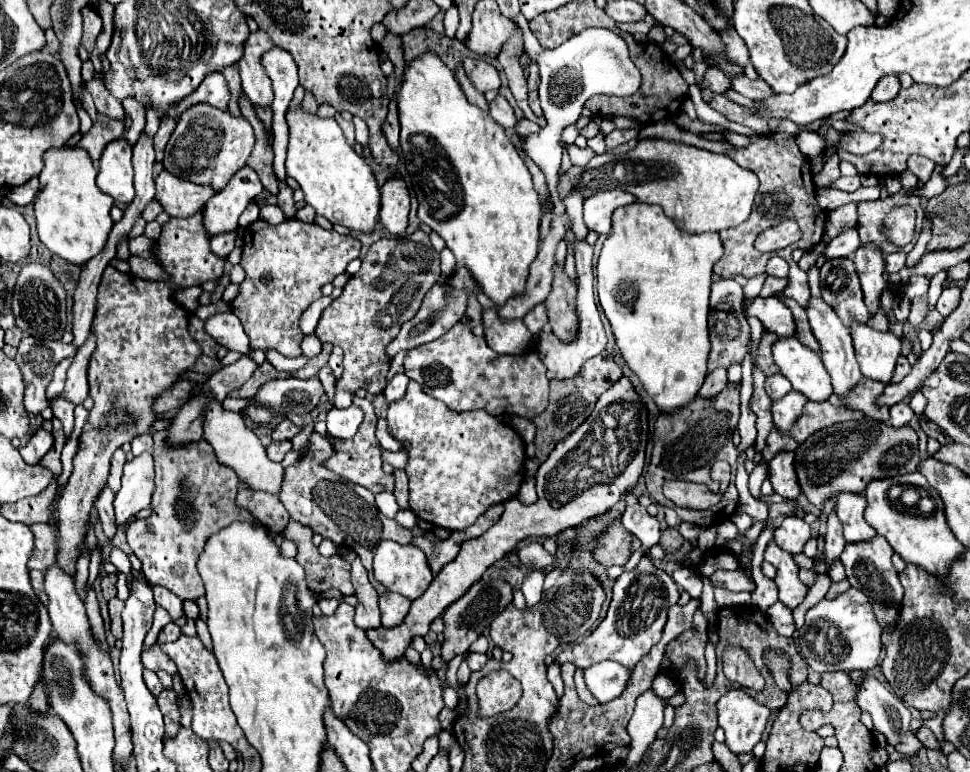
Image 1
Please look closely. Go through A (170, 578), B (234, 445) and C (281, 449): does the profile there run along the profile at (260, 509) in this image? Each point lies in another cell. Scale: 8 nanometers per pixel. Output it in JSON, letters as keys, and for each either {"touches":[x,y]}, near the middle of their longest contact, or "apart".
{"A":{"touches":[241,507]},"B":{"touches":[263,491]},"C":"apart"}

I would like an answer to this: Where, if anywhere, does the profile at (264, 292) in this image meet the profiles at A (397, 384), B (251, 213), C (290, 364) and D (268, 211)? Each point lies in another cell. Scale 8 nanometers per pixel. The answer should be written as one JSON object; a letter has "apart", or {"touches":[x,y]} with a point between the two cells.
{"A":"apart","B":{"touches":[251,223]},"C":{"touches":[282,354]},"D":{"touches":[271,223]}}

